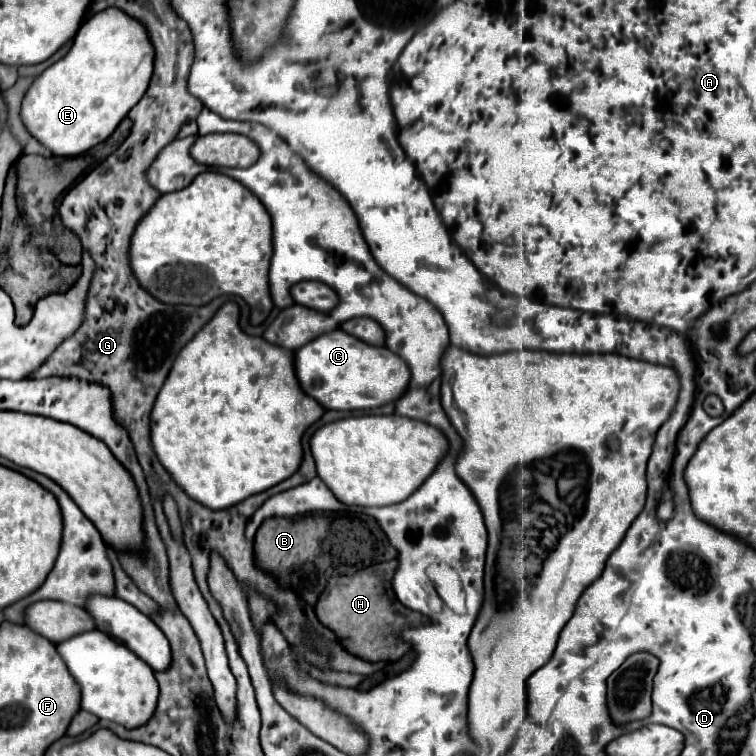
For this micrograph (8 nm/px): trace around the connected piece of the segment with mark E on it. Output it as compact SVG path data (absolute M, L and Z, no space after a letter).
M108 8L88 18L74 36L72 48L64 58L46 68L22 98L20 120L28 134L46 146L54 156L78 156L104 142L124 120L126 112L142 98L154 66L154 50L142 24L118 8Z

